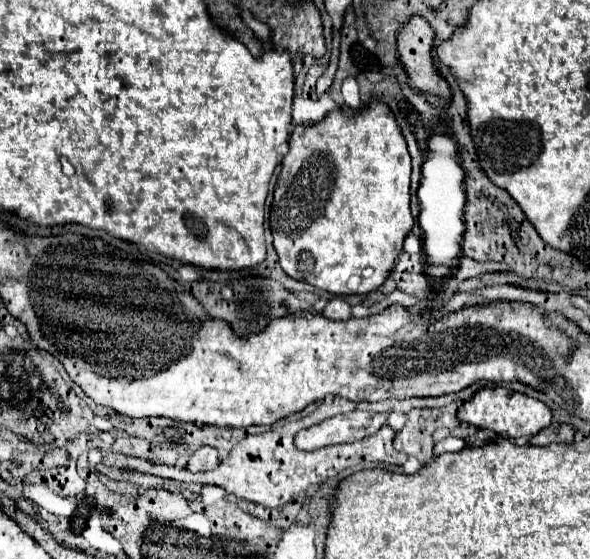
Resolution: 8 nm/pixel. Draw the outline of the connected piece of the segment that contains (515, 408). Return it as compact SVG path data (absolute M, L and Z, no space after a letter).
M495 387L495 389L481 389L477 391L469 401L465 401L459 407L457 419L463 423L469 423L477 429L491 429L501 437L533 437L541 429L551 425L551 409L537 399L531 399L523 393L517 391L507 391L505 387Z

